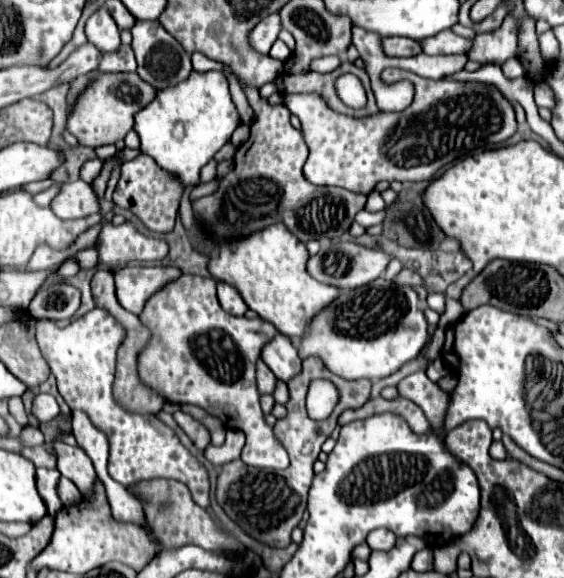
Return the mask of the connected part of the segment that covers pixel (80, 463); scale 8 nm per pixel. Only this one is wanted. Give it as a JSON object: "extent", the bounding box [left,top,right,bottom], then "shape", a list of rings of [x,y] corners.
{"extent":[54,441,96,497],"shape":[[[56,441],[54,449],[58,457],[58,471],[70,481],[74,481],[74,485],[78,485],[82,495],[90,497],[94,491],[92,485],[96,483],[96,471],[84,449],[70,447],[62,441]]]}

